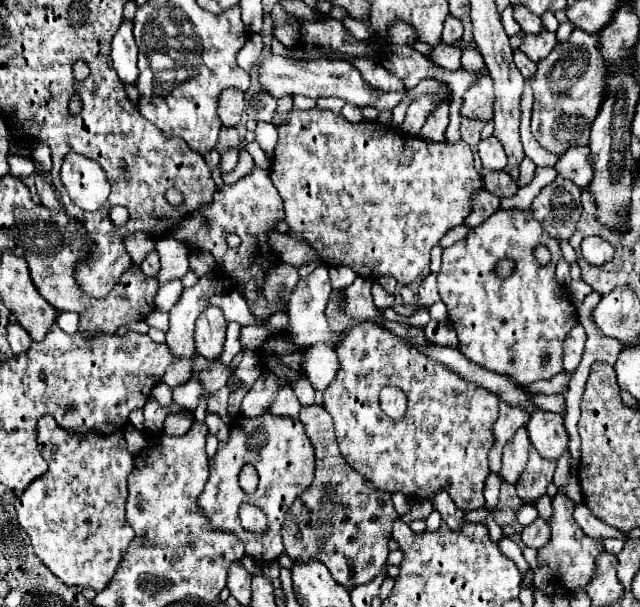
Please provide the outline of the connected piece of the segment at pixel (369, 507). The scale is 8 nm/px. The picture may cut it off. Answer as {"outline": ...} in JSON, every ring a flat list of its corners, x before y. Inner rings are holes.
{"outline":[[312,404,312,406,302,406,300,410,300,422,306,426,306,434,312,440,312,446,316,450,316,474,312,486,304,490,304,494,294,502,294,506,288,510,284,526,282,526,282,538,284,538,284,548,286,554,292,560,318,560,326,564,330,574,334,576,336,582,340,582,344,588,352,590,354,586,368,584,376,574,386,564,386,558,390,554,388,540,392,538,392,522,398,518,390,494,376,490,372,482,368,482,362,474,356,474,352,466,348,466,346,458,340,454,336,436,334,436,334,420,332,416,324,410,324,406]]}

